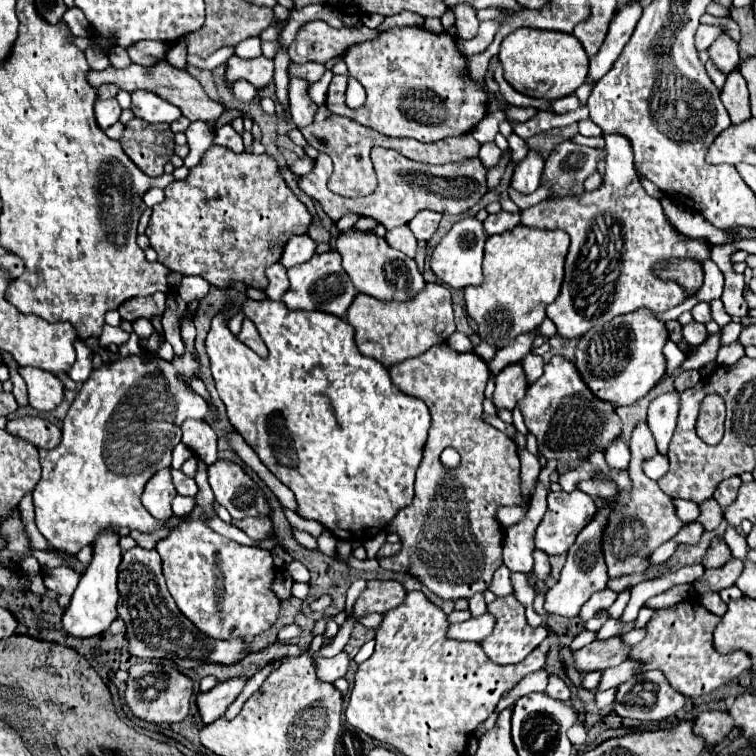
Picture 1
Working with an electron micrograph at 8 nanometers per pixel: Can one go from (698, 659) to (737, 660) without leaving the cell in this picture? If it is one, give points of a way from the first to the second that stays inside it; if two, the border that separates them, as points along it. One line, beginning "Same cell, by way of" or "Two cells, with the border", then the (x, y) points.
Same cell, by way of (718, 663)

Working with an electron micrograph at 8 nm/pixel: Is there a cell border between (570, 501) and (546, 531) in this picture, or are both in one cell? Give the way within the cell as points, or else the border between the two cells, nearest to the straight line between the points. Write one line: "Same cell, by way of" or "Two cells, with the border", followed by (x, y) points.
Same cell, by way of (548, 530)

